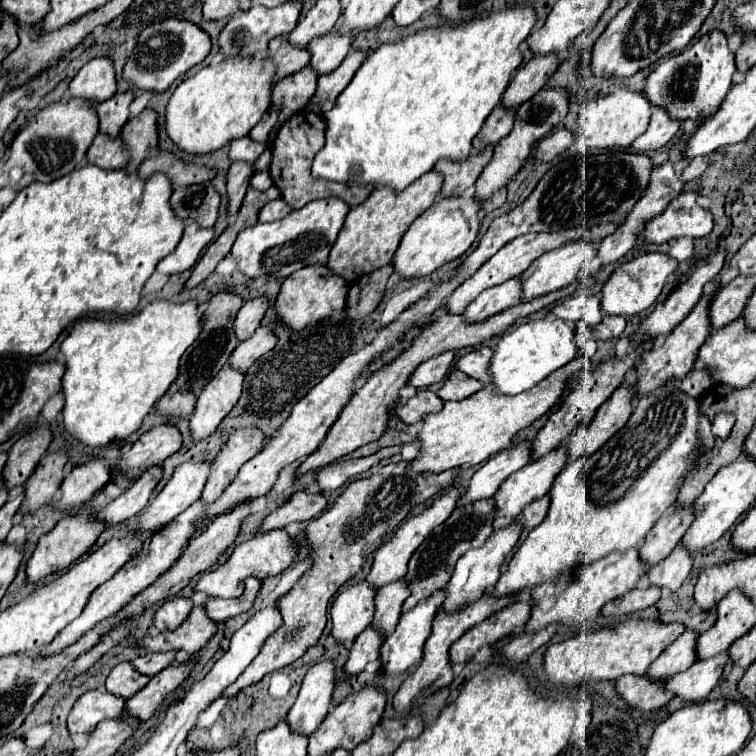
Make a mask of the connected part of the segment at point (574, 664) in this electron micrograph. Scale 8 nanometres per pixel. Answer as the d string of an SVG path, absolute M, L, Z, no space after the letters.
M626 617L618 621L616 627L602 627L580 631L574 637L554 643L544 655L544 667L552 683L556 685L580 685L582 681L598 679L618 679L626 673L642 675L648 671L650 663L684 633L684 623L662 623L658 619L638 619Z

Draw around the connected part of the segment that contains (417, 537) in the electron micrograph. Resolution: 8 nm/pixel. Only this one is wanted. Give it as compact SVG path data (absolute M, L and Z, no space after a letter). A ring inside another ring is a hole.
M452 487L450 491L446 491L442 497L438 497L426 511L422 511L420 515L414 515L410 517L394 535L388 543L384 543L378 551L376 551L376 557L374 557L374 565L372 565L372 571L368 575L368 581L374 585L374 587L382 587L382 585L388 585L392 581L398 581L406 575L406 569L408 569L408 561L412 557L412 553L416 551L416 547L432 533L434 527L438 527L440 523L444 523L452 511L458 507L456 501L460 501L462 497L462 489L460 487Z

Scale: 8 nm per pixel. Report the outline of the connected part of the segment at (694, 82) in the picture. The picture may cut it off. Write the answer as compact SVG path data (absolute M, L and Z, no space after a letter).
M712 31L702 35L696 43L686 47L682 53L660 61L644 83L644 97L652 107L664 109L676 121L696 121L712 117L732 87L732 75L736 71L734 53L728 49L726 35Z

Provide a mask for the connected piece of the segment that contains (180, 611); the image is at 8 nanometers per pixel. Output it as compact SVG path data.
M174 597L168 599L152 617L152 623L158 631L172 631L176 627L180 627L184 623L184 617L188 617L188 613L192 611L194 603L192 599L186 597Z

